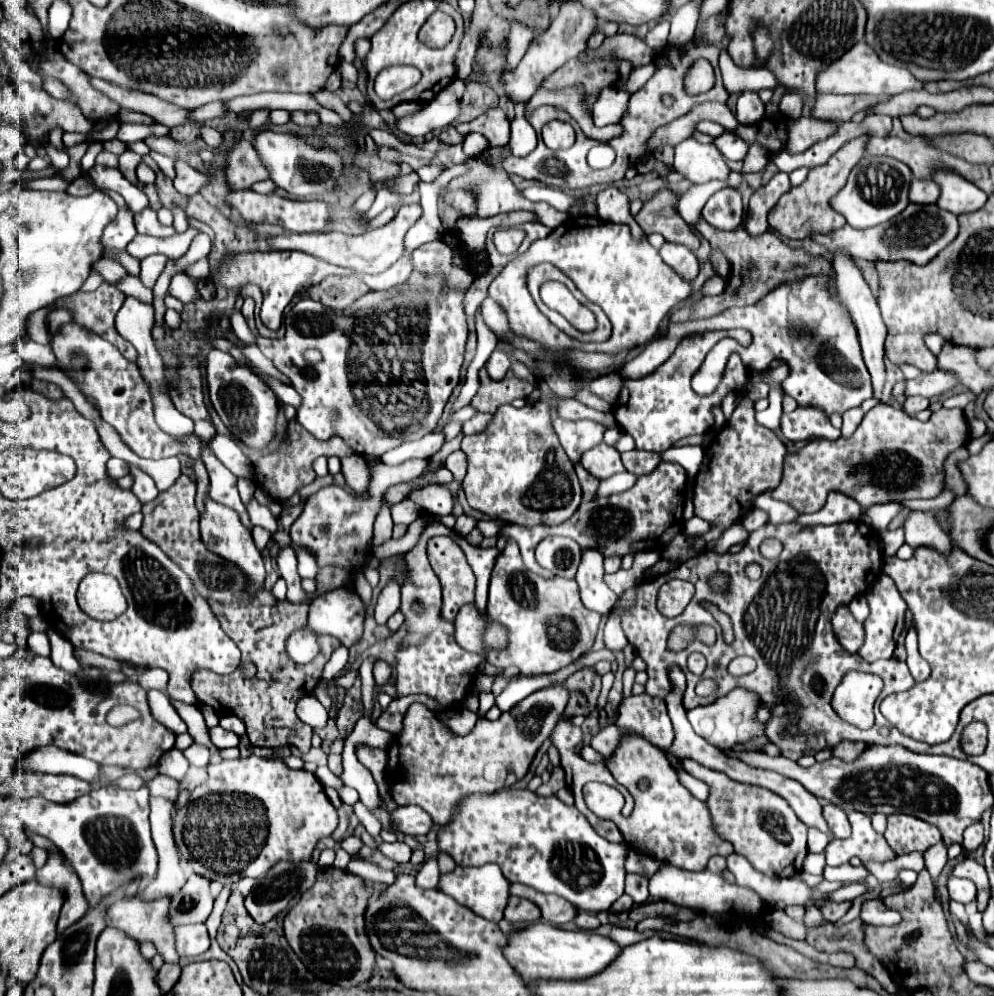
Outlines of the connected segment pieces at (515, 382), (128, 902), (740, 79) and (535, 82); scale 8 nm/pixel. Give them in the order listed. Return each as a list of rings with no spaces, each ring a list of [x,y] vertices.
[[[522,362],[511,365],[502,378],[502,384],[492,382],[486,372],[480,370],[480,386],[476,396],[470,400],[470,406],[478,412],[494,414],[502,404],[510,404],[516,398],[528,398],[534,388],[528,388],[528,392],[522,392],[522,388],[530,384],[536,384],[536,376]]]
[[[138,894],[118,896],[118,900],[106,912],[106,924],[124,930],[128,936],[132,936],[138,942],[152,940],[156,944],[158,954],[162,954],[166,962],[178,962],[174,926],[168,922],[168,902],[172,902],[172,896],[162,896],[156,900],[142,900]]]
[[[720,48],[720,72],[724,86],[730,94],[742,94],[744,90],[762,90],[762,88],[778,88],[778,80],[766,68],[740,68],[732,62],[728,50]]]
[[[578,2],[562,4],[550,22],[550,28],[542,36],[538,36],[538,42],[534,46],[528,48],[522,62],[512,72],[506,72],[502,76],[506,86],[506,96],[510,96],[514,102],[526,102],[540,88],[540,82],[552,74],[552,70],[568,62],[570,58],[576,58],[586,48],[588,36],[594,30],[594,26],[596,26],[596,16],[592,14],[592,10],[586,10]]]

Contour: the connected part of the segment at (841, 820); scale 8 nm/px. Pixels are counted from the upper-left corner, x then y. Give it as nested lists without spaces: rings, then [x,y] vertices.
[[[826,804],[822,808],[822,814],[824,814],[824,820],[828,822],[832,838],[848,838],[850,836],[851,825],[846,813],[841,808],[834,804]]]

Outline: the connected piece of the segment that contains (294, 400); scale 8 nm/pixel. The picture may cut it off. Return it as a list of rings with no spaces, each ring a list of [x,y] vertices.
[[[264,378],[266,380],[266,384],[274,390],[274,394],[284,402],[284,404],[290,404],[292,408],[300,408],[300,394],[292,388],[292,386],[288,386],[288,384],[284,384],[284,382],[280,382],[280,380],[276,380],[276,378]]]

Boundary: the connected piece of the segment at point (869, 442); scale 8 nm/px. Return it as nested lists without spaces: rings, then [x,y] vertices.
[[[878,404],[866,412],[850,438],[812,438],[802,450],[788,454],[782,482],[770,494],[802,512],[820,510],[832,490],[852,496],[862,508],[904,498],[936,498],[944,488],[942,464],[946,456],[964,446],[968,438],[968,422],[960,408],[940,408],[932,412],[928,422],[920,422],[902,410]]]

